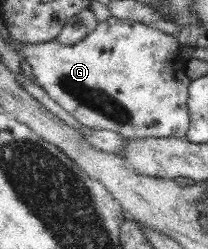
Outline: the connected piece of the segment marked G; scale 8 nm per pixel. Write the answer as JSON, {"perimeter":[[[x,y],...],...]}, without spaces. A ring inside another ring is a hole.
{"perimeter":[[[109,17],[98,25],[86,39],[76,45],[62,45],[56,41],[38,45],[24,44],[17,51],[48,95],[68,110],[84,126],[118,133],[124,140],[144,139],[144,137],[177,138],[185,140],[190,115],[187,113],[186,89],[188,77],[184,75],[184,65],[178,55],[178,39],[149,25]]]}

